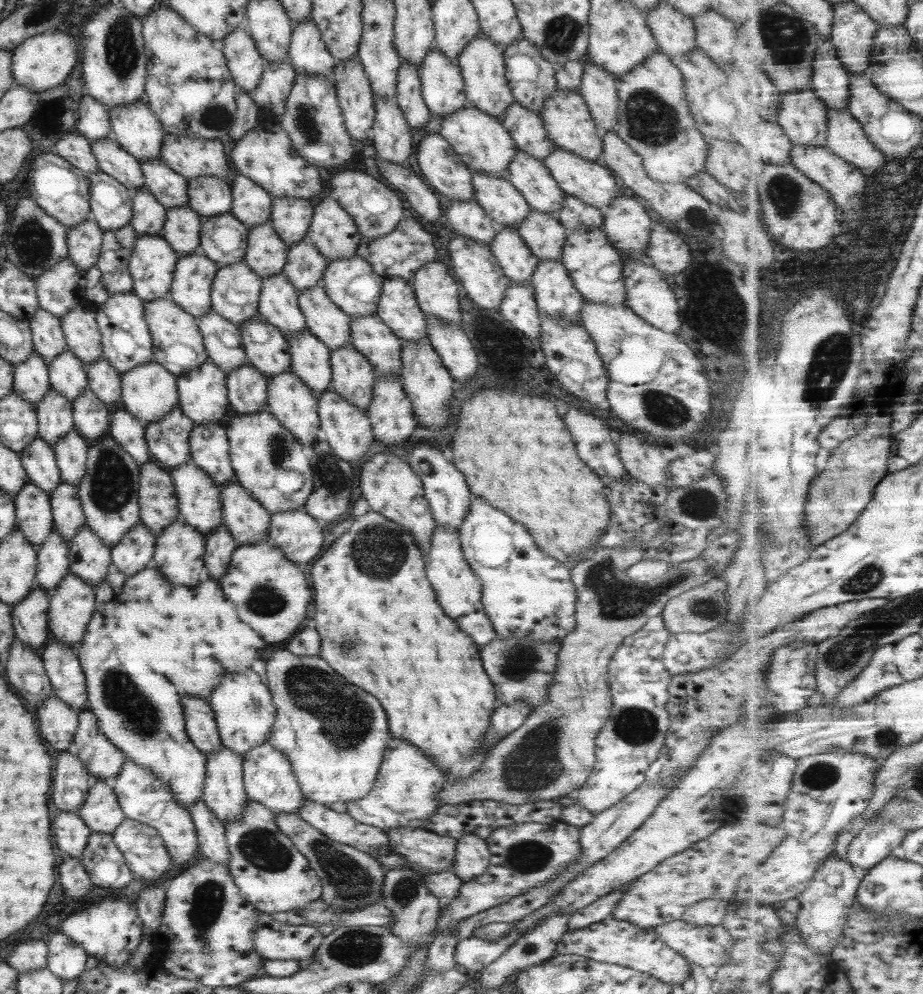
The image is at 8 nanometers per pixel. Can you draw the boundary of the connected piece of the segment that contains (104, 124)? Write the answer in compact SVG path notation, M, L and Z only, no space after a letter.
M83 92L83 96L74 109L76 112L75 131L86 138L90 144L94 140L110 136L108 111L100 102Z

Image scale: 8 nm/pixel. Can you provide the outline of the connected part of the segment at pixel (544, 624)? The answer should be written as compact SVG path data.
M471 495L469 510L457 531L462 555L480 582L483 612L490 620L496 637L518 636L541 642L556 642L575 628L576 594L570 581L570 569L541 552L533 544L533 539L526 528L509 520L509 516L489 506L483 499Z

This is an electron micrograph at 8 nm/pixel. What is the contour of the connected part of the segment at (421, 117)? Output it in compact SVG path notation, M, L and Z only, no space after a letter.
M400 61L394 101L401 109L410 130L420 130L428 123L431 113L427 110L420 93L420 76L417 66Z

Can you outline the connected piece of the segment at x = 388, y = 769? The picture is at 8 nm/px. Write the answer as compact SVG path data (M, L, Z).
M388 737L385 750L382 754L380 769L377 771L375 781L371 791L357 800L348 800L346 804L346 813L361 824L378 828L379 830L389 830L396 826L408 826L409 828L424 828L428 818L442 805L437 798L437 793L441 791L446 777L442 768L426 754L421 752L420 748L411 746L408 742L403 742L400 738Z

